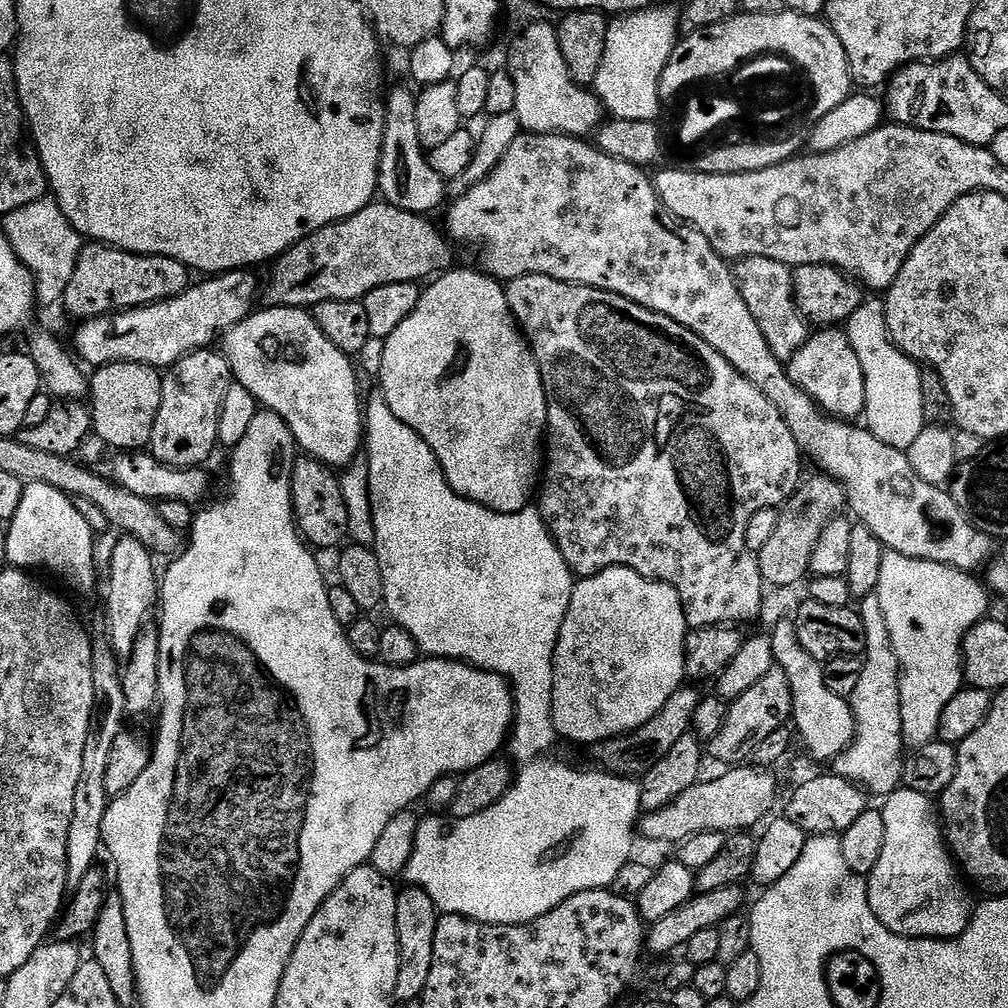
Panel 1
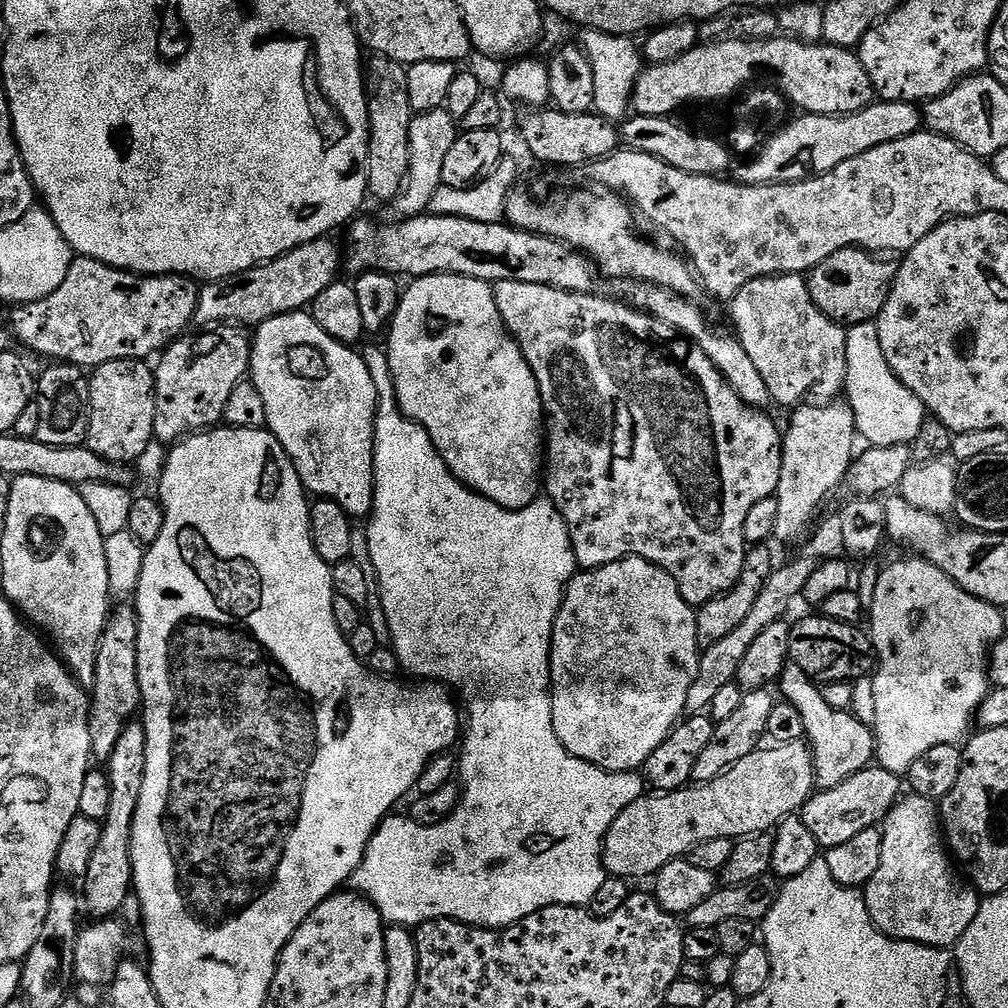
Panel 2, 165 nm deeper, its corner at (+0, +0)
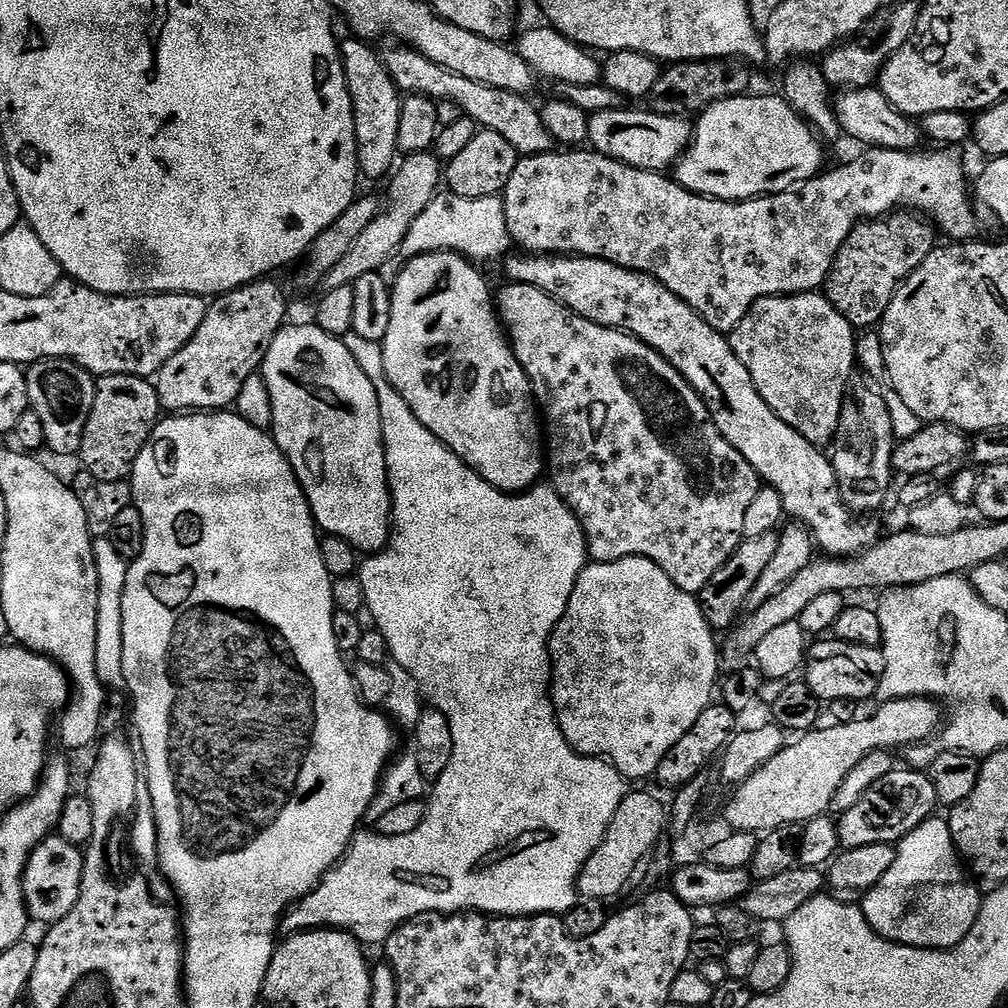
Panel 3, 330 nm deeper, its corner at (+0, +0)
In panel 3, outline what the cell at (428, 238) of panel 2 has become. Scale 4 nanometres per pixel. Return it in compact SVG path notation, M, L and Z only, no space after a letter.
M515 254L509 255L503 261L504 272L507 279L513 284L529 284L538 290L542 290L546 295L553 296L560 304L565 304L574 314L586 318L590 322L598 322L598 326L607 328L619 328L622 332L629 332L634 338L638 338L646 346L650 346L686 382L690 382L693 390L706 402L710 418L714 426L754 466L754 470L760 475L761 481L767 487L778 490L778 498L782 498L782 506L785 513L795 523L805 527L812 534L815 547L820 548L825 557L843 558L845 556L855 556L871 548L873 544L881 539L882 531L875 524L872 518L857 518L850 509L845 506L840 497L838 482L834 474L834 466L827 455L824 456L817 445L811 444L794 426L786 426L770 406L758 394L758 386L754 386L754 378L750 378L750 370L742 366L742 358L734 354L732 341L725 333L714 330L702 319L678 294L666 290L662 282L658 282L653 276L647 276L645 272L631 272L614 262L599 260L593 256L537 256L535 254Z

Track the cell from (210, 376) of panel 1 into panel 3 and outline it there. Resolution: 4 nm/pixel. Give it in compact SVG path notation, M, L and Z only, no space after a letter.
M265 278L255 280L253 284L243 284L225 296L215 297L209 303L206 318L202 326L198 326L194 338L190 338L190 342L186 342L186 346L182 346L182 350L178 350L178 354L174 354L174 358L170 358L154 377L160 407L165 413L192 414L197 410L224 410L235 405L238 390L242 390L246 378L261 371L266 350L270 350L270 342L274 342L286 324L284 315L288 312L288 300L274 281Z

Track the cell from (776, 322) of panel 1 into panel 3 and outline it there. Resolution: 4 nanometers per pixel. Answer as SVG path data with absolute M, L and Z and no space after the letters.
M814 291L762 298L750 306L730 339L766 406L811 444L827 445L838 430L844 391L858 364L857 329L834 310L828 297Z

